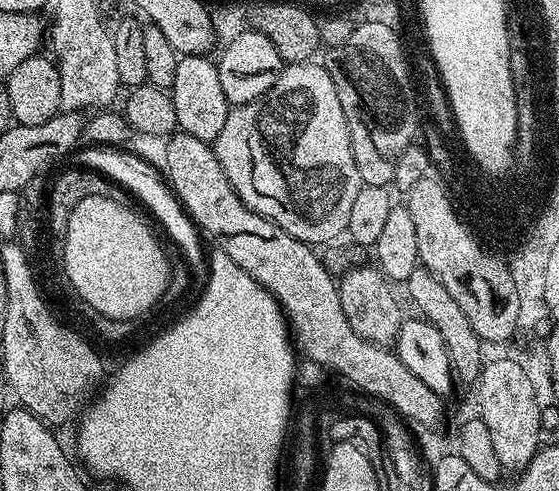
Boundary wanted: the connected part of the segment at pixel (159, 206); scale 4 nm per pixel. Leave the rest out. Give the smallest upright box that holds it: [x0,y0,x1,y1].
[76,144,209,280]

